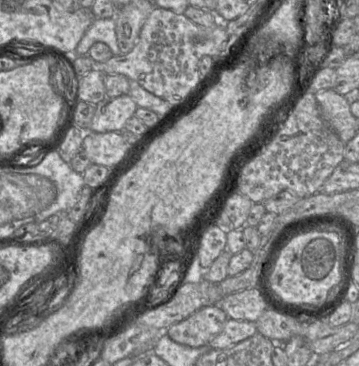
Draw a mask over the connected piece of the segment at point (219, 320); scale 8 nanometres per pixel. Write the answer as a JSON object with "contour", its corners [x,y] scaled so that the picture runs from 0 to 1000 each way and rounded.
{"contour":[[[607,833],[571,836],[479,885],[465,913],[490,937],[557,948],[616,907],[632,872],[630,855]]]}

